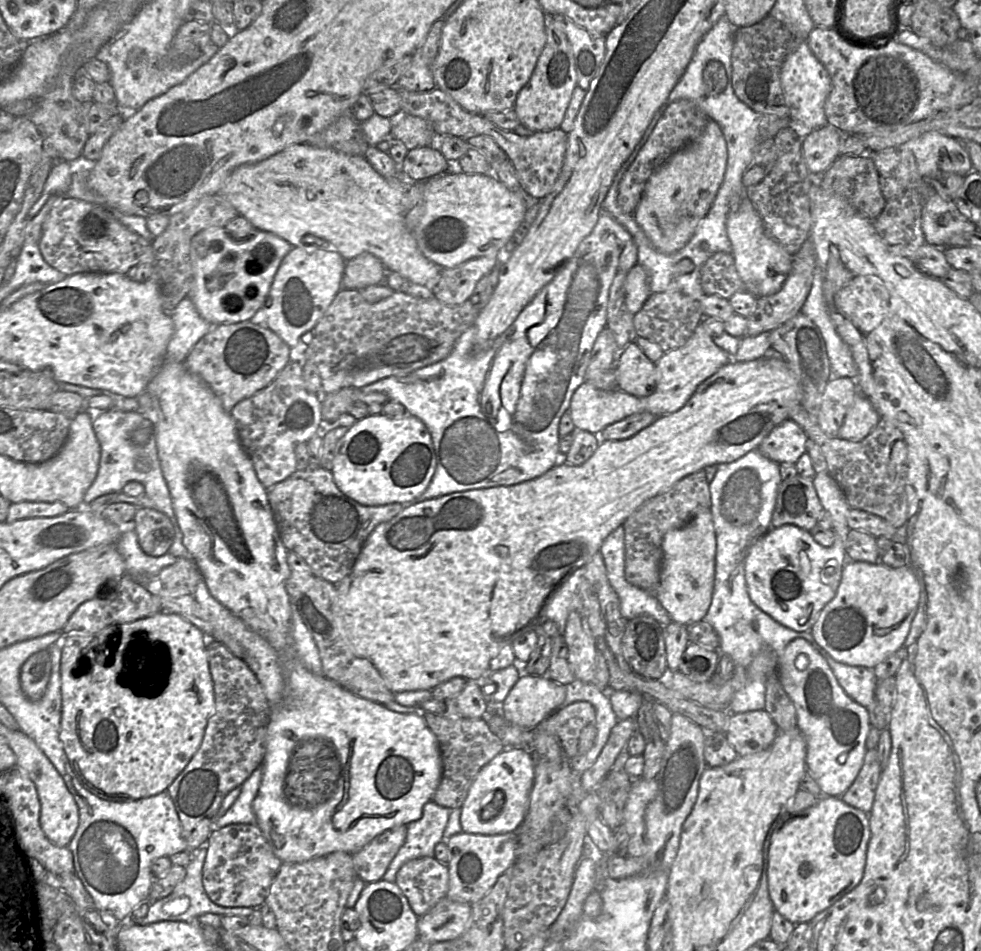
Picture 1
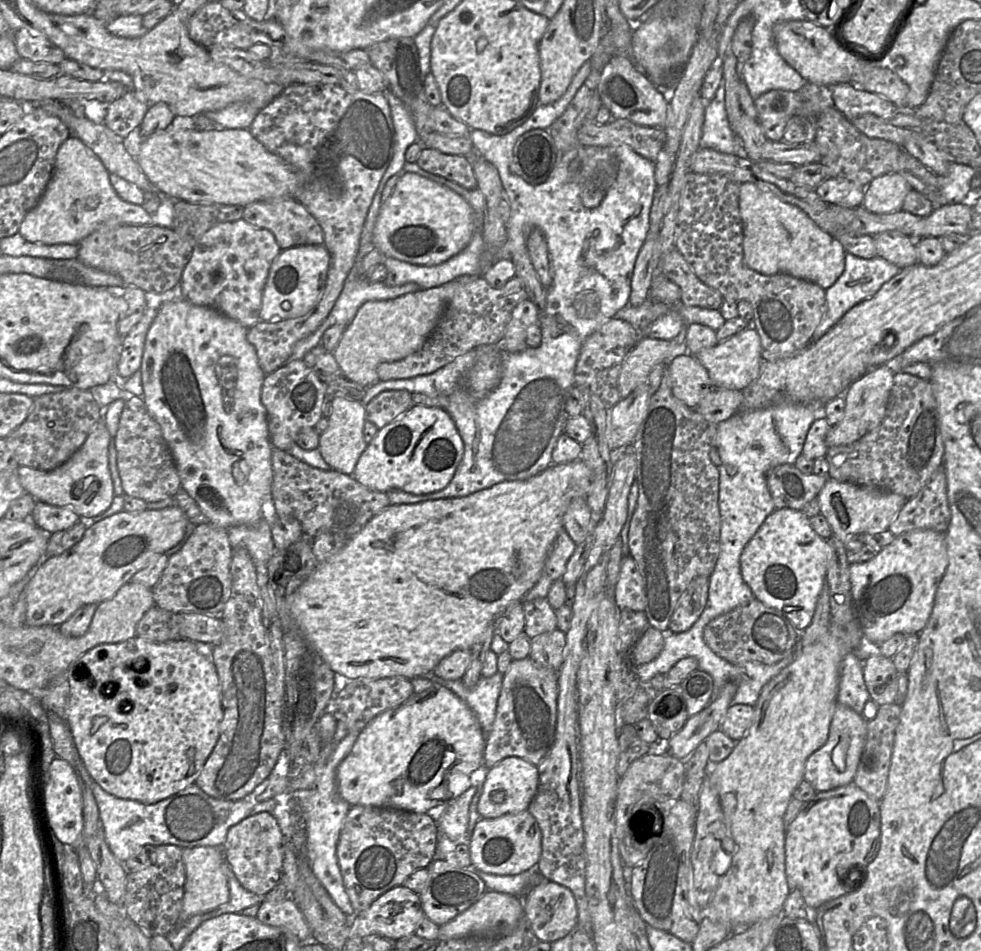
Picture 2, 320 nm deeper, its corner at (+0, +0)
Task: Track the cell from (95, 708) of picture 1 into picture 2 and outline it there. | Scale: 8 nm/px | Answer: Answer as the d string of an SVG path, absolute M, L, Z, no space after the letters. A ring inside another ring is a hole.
M136 635L124 642L97 645L69 666L67 678L70 686L70 696L64 711L64 719L71 730L76 748L87 771L106 792L121 799L135 800L144 804L155 804L195 784L207 759L217 744L224 717L220 680L212 659L213 647L207 643L193 642L186 639L156 643ZM139 660L147 661L149 666L147 672L137 673L134 671L133 665Z

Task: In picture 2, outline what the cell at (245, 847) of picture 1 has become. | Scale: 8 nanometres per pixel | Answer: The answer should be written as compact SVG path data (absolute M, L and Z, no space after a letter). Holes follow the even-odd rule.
M270 812L252 814L231 827L222 846L226 863L246 890L257 895L267 894L280 882L284 836Z

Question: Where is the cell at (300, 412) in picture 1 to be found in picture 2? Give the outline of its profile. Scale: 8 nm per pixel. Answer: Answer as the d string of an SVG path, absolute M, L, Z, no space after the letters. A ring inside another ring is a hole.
M302 359L287 362L277 371L266 375L261 391L261 402L267 411L268 430L272 447L288 452L294 444L297 444L297 436L303 429L314 428L319 422L325 401L326 383L322 382Z

